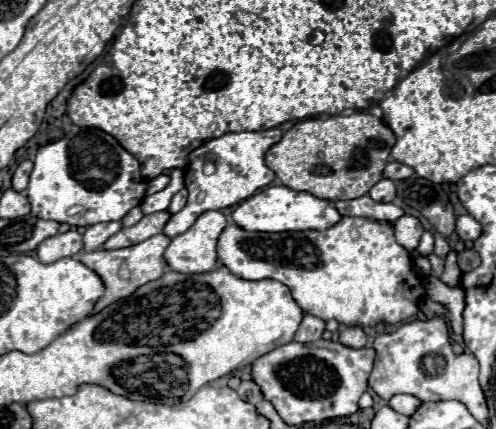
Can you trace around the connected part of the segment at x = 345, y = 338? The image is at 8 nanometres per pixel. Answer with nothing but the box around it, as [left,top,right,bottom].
[338,327,366,349]

